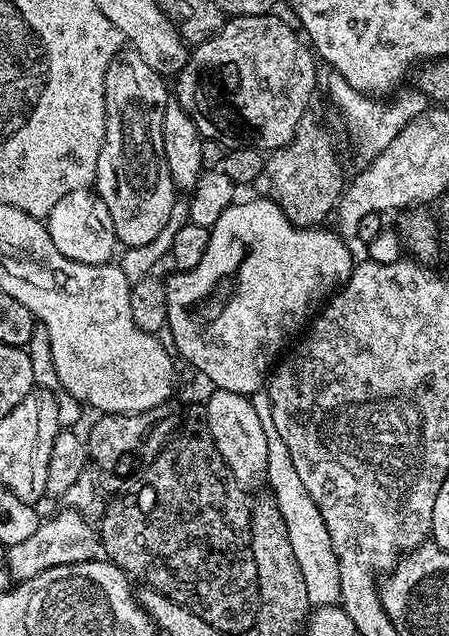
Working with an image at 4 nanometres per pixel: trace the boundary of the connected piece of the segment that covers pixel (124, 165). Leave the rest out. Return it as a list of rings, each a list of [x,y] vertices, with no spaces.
[[[120,53],[105,73],[105,137],[97,157],[94,190],[108,206],[116,240],[128,247],[145,246],[167,223],[177,188],[163,156],[161,117],[169,102],[169,87],[141,57]]]

